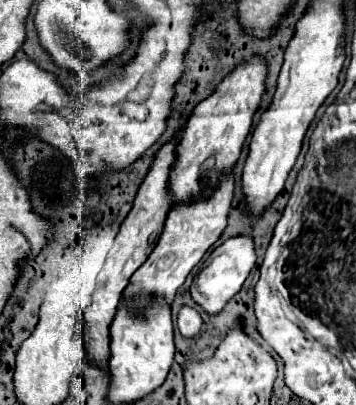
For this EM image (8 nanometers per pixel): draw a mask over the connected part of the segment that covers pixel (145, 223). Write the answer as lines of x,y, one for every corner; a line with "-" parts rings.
181,132
175,136
173,142
163,144
161,150
157,152
157,158
153,162
153,166
149,168
137,196
135,196
135,204
133,210
129,212
129,216
123,220
121,230
115,238
115,244
107,256
105,268
99,274
99,282
97,282
97,290
91,296
91,306
85,310
85,362
95,364
101,370
109,370
107,362
109,362
109,328
113,322
113,316
117,314
123,290
129,284
129,278
133,276
133,272
149,258
149,252
153,250
153,244
157,244
157,236
161,236
161,228
165,224
165,216
169,214
169,206
171,206
171,198
167,192
167,178
175,160
175,148
177,148
177,140
181,138

